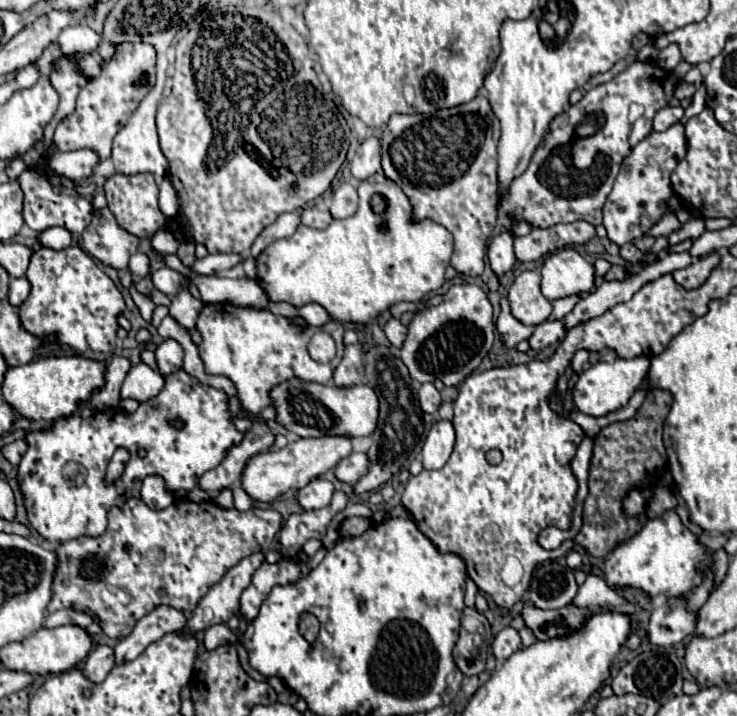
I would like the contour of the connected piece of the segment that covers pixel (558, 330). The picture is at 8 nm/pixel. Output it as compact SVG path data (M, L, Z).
M555 320L555 322L543 322L535 328L533 336L529 338L529 346L531 350L539 352L551 344L557 344L563 336L565 336L565 328L563 328L563 320Z

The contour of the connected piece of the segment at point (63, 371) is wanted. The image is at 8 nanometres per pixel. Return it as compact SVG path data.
M47 356L25 366L9 368L3 384L3 398L29 420L57 420L71 416L97 390L105 386L107 364L87 356Z

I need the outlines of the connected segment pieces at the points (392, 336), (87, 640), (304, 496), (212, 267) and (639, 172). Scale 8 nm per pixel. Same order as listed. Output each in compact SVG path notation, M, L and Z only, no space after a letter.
M391 318L391 320L385 324L383 330L385 330L385 334L387 334L387 338L389 338L389 342L391 342L393 346L399 348L399 346L403 344L407 328L405 328L405 324L401 324L399 318Z
M71 624L71 626L53 628L53 630L41 628L33 636L25 638L23 642L7 644L5 648L1 648L1 662L13 670L45 676L45 674L59 674L75 668L81 660L87 658L91 650L93 650L93 638L87 634L87 630Z
M315 478L311 480L307 486L303 486L299 490L299 506L307 512L311 510L317 510L317 508L323 508L325 504L329 504L331 496L333 496L333 484L327 482L327 480L321 480L321 478Z
M209 254L201 260L195 260L193 272L197 272L199 276L215 276L217 272L229 270L239 262L243 262L241 254Z
M681 122L673 124L665 132L651 132L641 144L633 146L621 164L621 172L613 184L603 206L603 226L607 228L607 238L613 240L623 250L637 250L633 240L649 234L649 212L669 212L669 200L675 196L671 188L671 174L679 160L687 152L685 126Z

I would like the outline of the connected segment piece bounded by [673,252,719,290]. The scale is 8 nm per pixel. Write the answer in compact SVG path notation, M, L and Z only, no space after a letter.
M713 252L705 258L697 258L691 262L691 266L673 272L673 278L679 286L683 286L685 290L695 290L699 288L711 274L711 270L719 264L719 254Z

